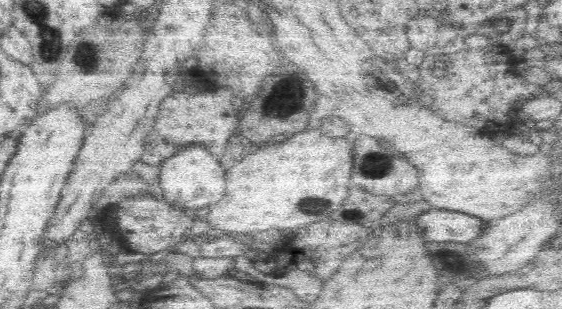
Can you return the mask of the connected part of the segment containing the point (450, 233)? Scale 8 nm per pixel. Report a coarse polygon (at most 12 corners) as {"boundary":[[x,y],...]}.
{"boundary":[[431,208],[410,219],[427,241],[469,243],[487,222]]}

